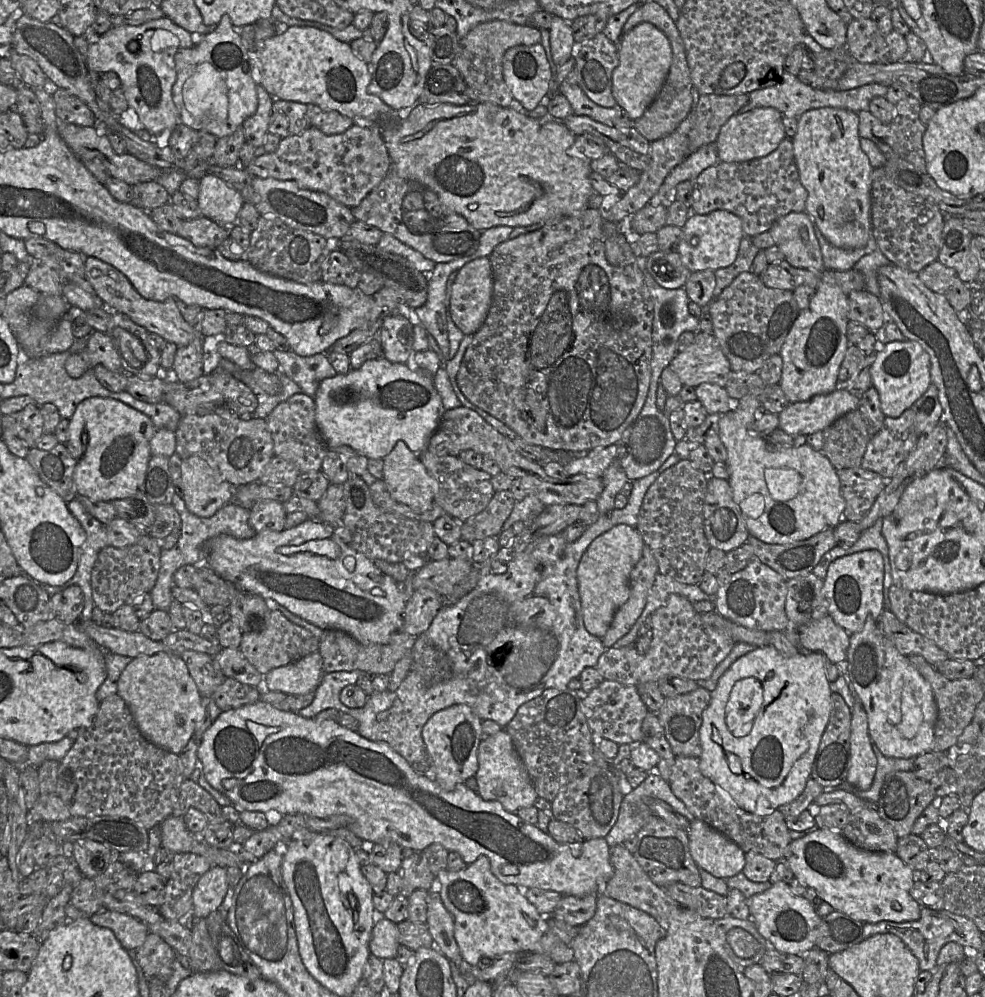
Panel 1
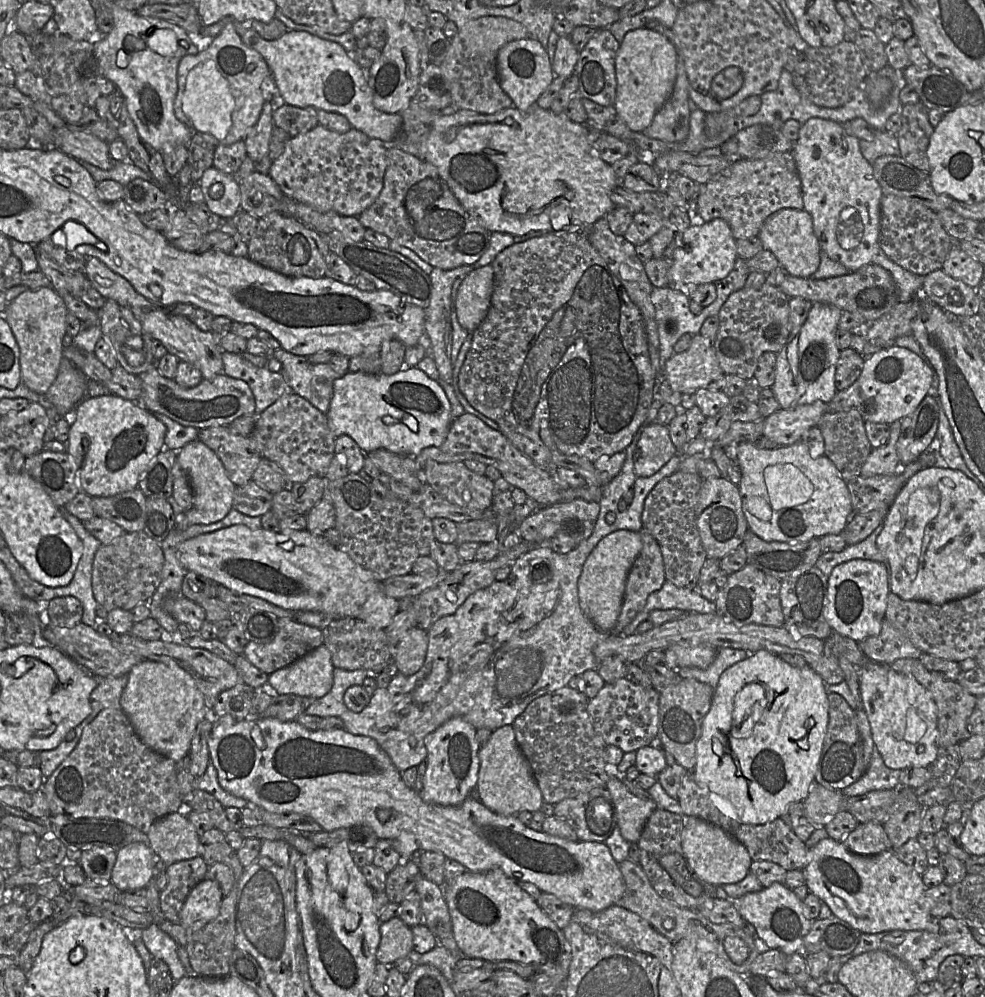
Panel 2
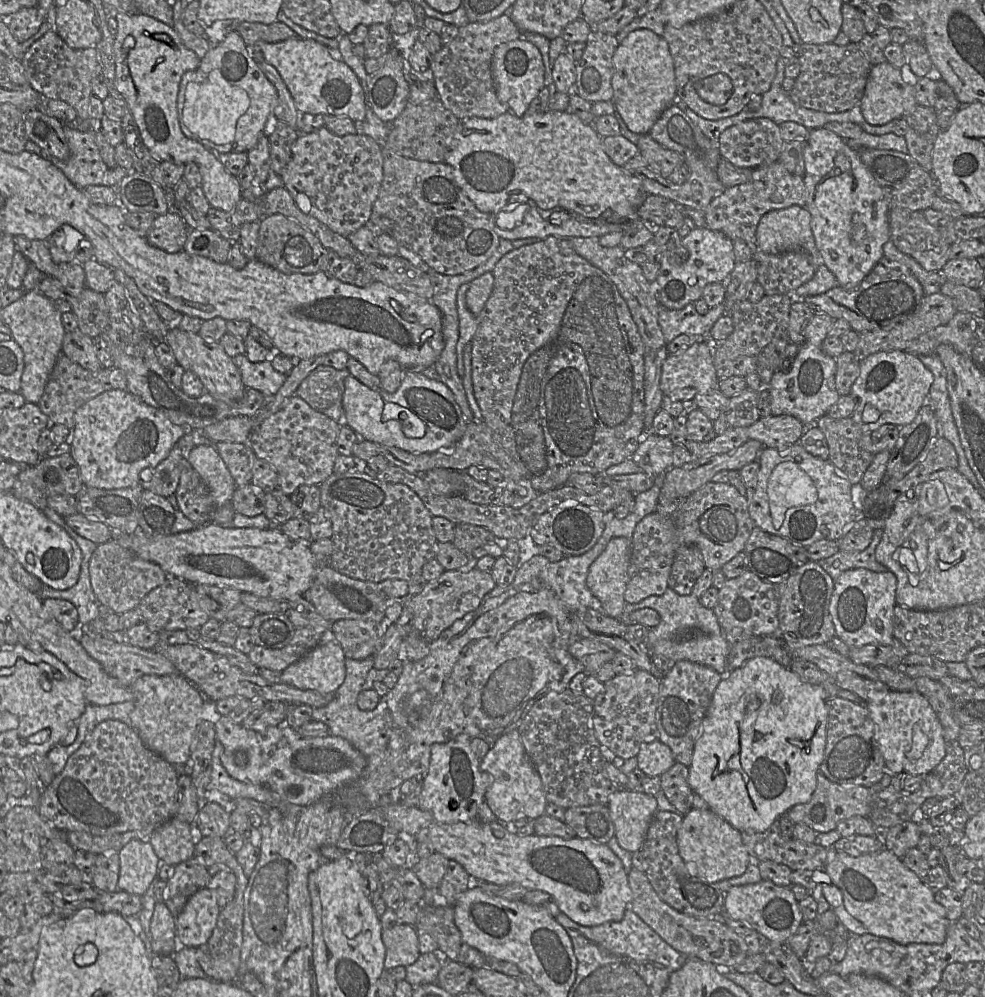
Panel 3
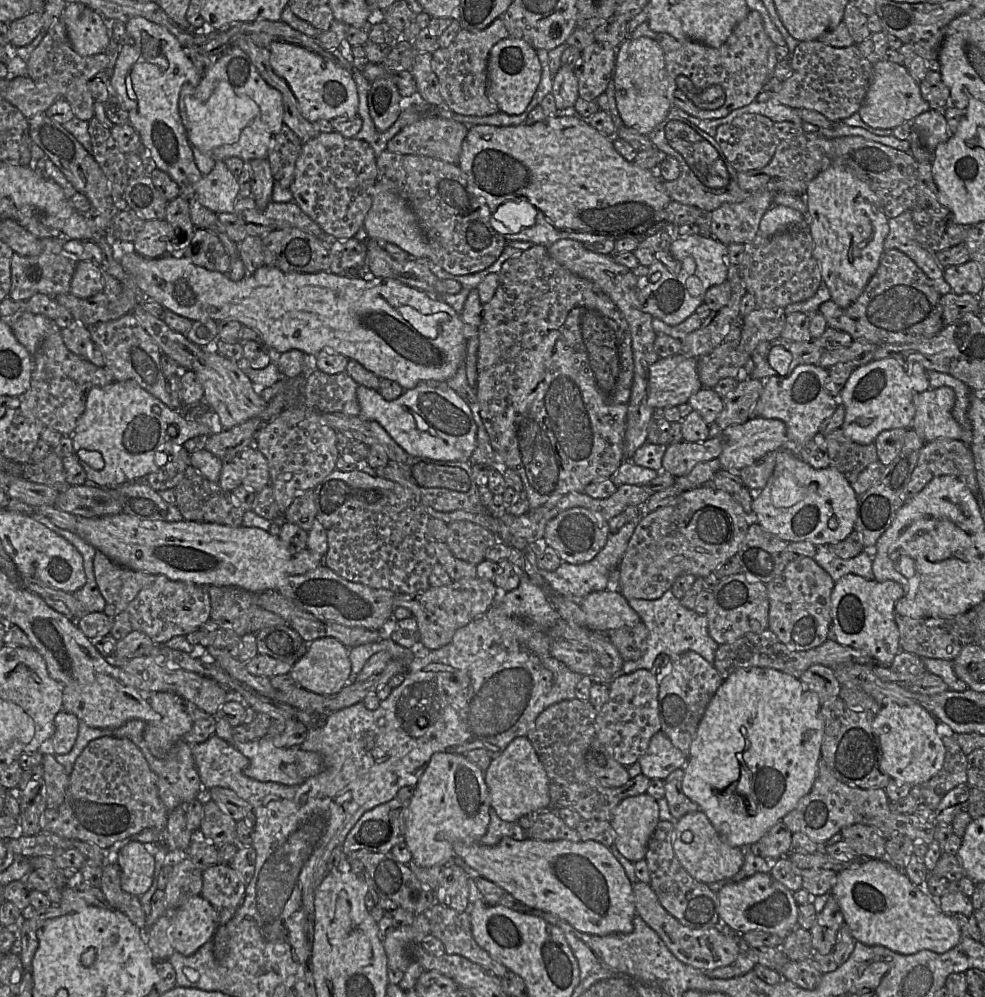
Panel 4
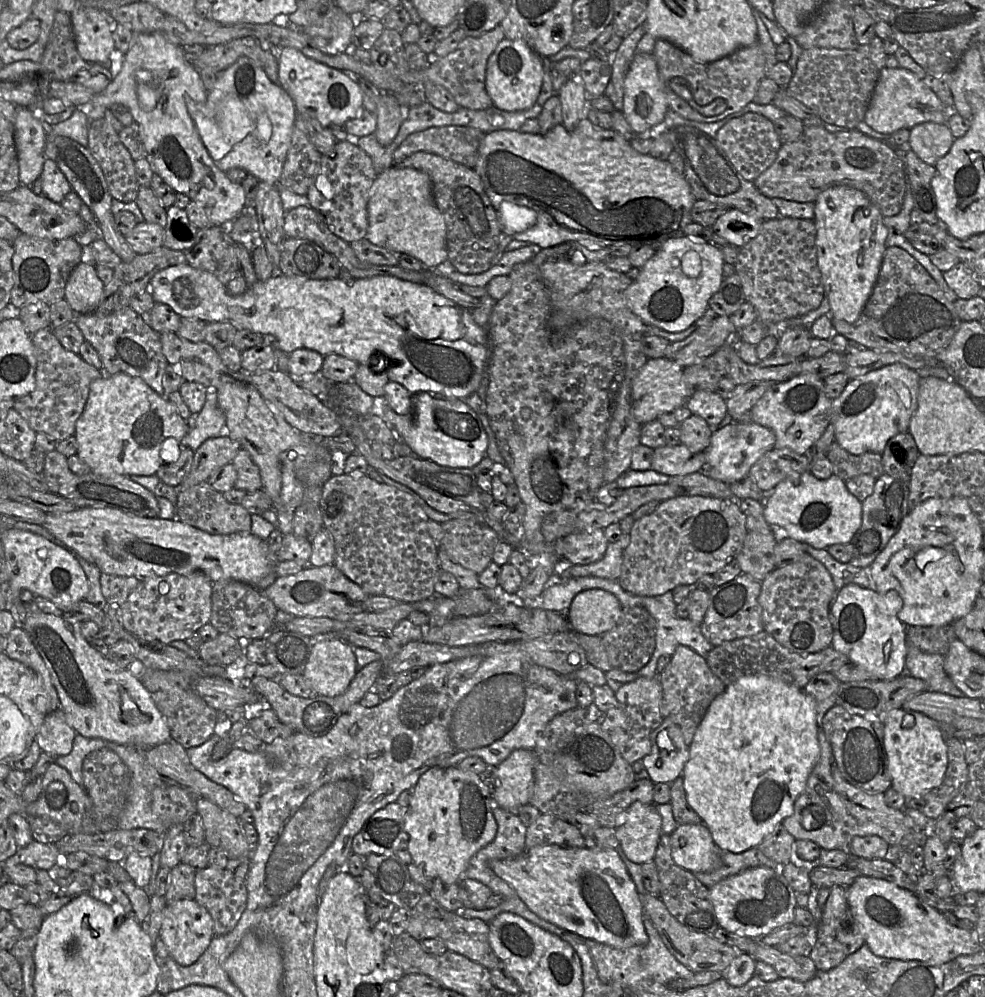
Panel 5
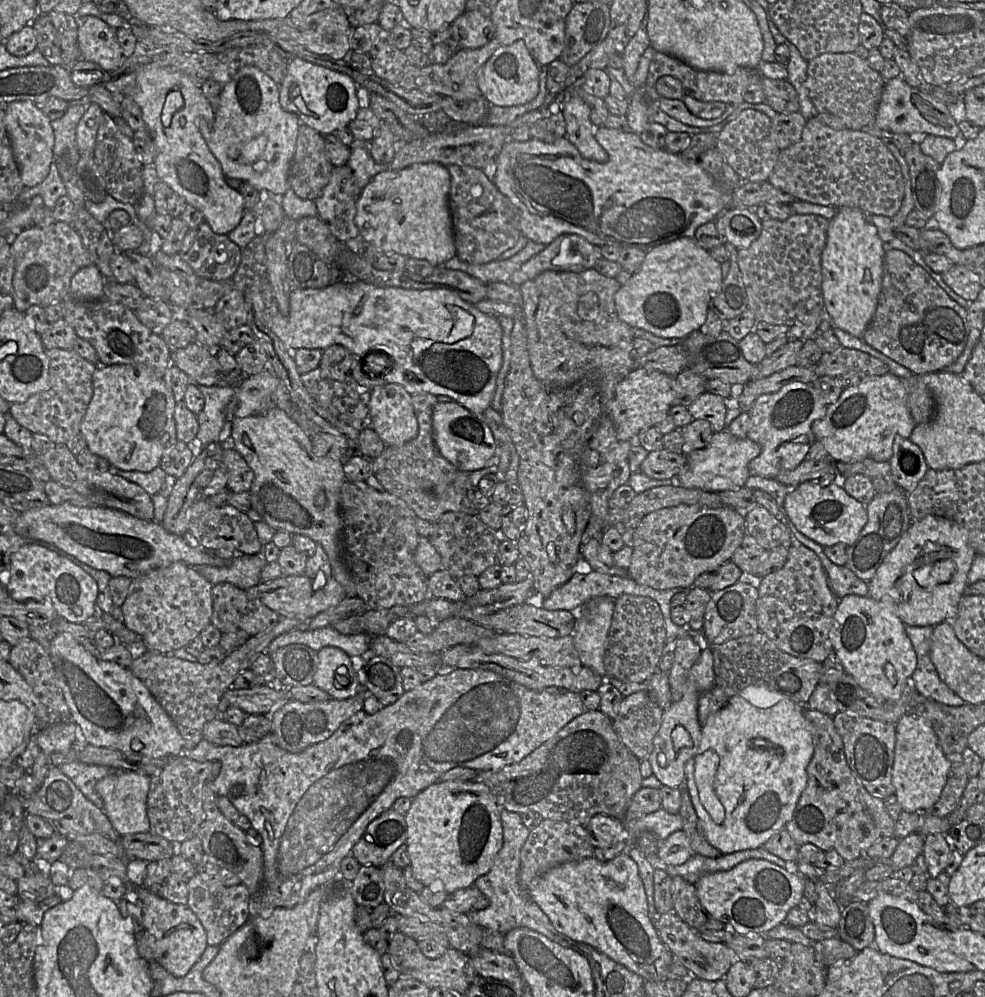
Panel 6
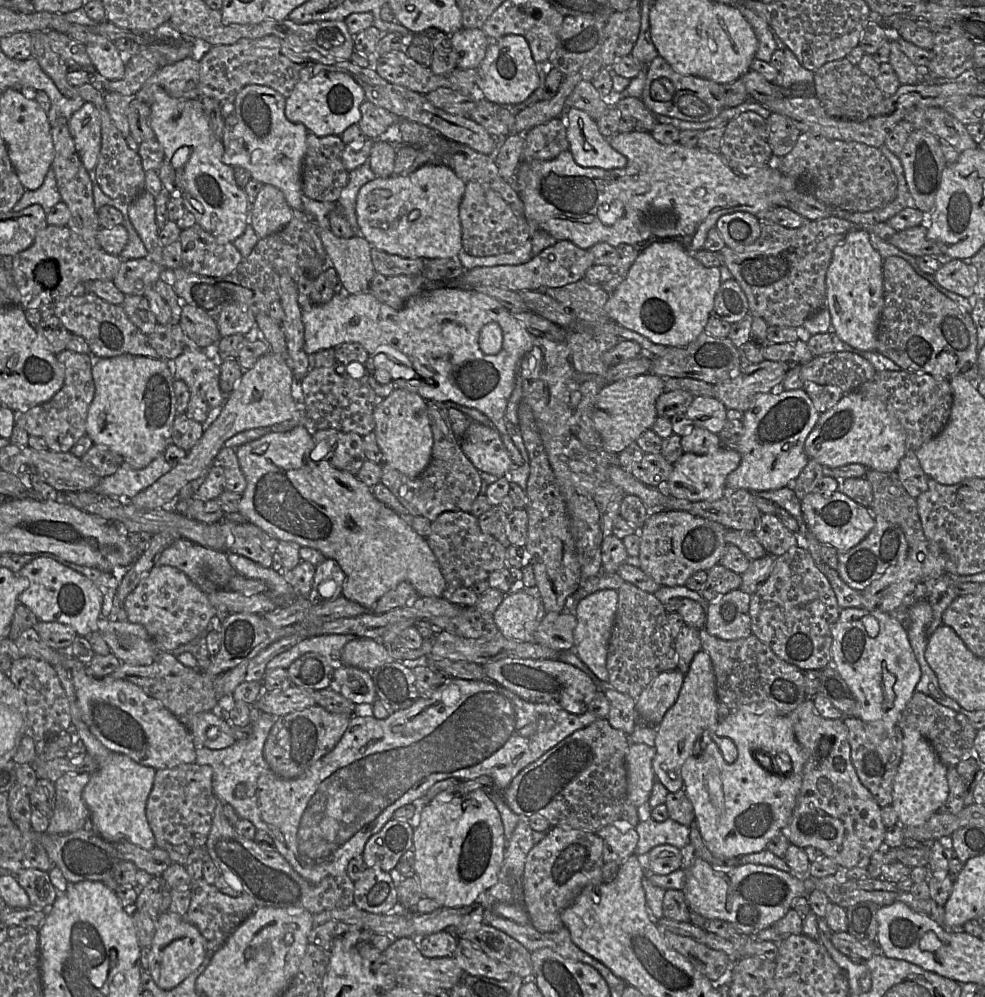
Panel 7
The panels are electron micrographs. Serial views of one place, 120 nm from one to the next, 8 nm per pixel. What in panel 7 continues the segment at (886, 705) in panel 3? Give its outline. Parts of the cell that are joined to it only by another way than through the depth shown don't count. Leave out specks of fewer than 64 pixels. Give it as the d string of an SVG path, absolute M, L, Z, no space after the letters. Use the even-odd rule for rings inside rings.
M904 728L903 755L893 782L892 806L904 827L920 826L938 813L949 794L947 766L930 743L913 728Z

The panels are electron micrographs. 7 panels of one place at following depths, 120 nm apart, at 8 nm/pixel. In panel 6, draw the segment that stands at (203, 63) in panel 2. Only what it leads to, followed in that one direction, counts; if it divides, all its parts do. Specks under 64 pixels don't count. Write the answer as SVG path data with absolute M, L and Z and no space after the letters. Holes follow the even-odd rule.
M253 66L240 68L234 77L222 86L219 104L214 112L209 148L221 164L223 174L238 178L255 186L261 192L281 197L289 186L288 177L296 149L300 120L294 113L285 111L279 102L279 85L268 75Z

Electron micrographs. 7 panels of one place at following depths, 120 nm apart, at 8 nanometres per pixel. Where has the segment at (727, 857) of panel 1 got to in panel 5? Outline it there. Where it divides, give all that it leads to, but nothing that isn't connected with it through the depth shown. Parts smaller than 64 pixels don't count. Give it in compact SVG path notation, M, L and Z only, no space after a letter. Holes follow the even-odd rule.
M704 823L699 824L679 824L670 834L671 855L674 862L692 872L712 872L722 865L721 851L714 843L708 827ZM679 839L686 839L686 845L681 846Z

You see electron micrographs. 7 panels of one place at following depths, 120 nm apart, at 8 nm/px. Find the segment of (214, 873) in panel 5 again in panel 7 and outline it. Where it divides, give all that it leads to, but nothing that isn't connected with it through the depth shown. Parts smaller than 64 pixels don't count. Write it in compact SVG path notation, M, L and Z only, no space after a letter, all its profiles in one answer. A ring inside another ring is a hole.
M203 878L192 881L190 885L191 900L185 919L197 927L205 940L207 951L218 950L256 909L254 900L246 893L232 897L220 892L214 884L207 883Z

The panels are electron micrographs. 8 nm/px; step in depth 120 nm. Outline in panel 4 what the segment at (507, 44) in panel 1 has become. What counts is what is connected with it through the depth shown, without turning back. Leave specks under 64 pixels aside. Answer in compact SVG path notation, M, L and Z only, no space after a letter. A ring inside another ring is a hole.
M501 18L481 31L461 29L451 44L432 53L432 68L436 74L443 107L464 116L489 116L499 112L498 106L487 95L487 64L491 48L509 33Z

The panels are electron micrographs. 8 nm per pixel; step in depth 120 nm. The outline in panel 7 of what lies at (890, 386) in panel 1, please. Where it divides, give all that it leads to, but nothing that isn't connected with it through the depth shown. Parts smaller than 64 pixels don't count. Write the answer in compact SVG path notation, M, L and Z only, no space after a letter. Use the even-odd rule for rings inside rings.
M854 390L843 394L835 406L820 415L805 440L804 451L824 468L858 463L867 469L891 472L896 471L907 451L906 432L884 402Z

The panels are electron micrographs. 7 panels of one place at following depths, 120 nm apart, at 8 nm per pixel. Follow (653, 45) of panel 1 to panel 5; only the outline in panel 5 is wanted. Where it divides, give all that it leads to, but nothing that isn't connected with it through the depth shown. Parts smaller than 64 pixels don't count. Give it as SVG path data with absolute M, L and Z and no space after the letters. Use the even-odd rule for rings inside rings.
M636 53L624 80L623 114L636 134L661 124L669 110L665 83L661 79L653 54Z

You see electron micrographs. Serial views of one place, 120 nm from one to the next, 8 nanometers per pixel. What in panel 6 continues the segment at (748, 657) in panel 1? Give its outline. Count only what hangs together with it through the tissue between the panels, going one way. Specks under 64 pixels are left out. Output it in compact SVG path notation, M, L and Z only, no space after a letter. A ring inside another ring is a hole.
M751 685L743 689L738 695L729 698L726 705L719 711L711 714L705 725L702 727L698 749L695 755L685 764L684 785L686 785L688 789L691 801L701 821L708 842L722 854L730 854L737 851L762 847L771 836L776 834L782 828L785 828L786 823L793 817L799 798L807 785L807 766L814 753L814 741L811 733L811 726L804 717L803 709L804 705L798 704L774 690L764 686ZM756 738L762 738L777 745L782 749L783 754L778 755L776 752L771 752L766 748L753 747L752 741Z

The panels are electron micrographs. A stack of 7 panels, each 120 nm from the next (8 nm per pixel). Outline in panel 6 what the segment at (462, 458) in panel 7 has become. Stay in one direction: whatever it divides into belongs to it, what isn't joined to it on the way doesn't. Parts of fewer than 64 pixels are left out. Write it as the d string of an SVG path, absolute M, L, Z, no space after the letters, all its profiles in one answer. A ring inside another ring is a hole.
M413 394L412 402L418 420L418 435L401 446L387 446L384 452L372 461L373 475L378 479L385 491L400 497L416 513L417 517L429 522L436 522L447 512L463 512L469 515L478 515L473 505L473 493L478 487L473 486L470 473L458 470L445 459L437 449L434 442L432 413L438 403L437 396L433 394Z

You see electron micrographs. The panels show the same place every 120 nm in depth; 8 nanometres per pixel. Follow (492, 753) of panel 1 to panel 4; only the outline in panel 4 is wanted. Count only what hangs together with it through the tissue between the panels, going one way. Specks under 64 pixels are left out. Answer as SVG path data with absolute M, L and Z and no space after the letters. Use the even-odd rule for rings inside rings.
M526 736L515 738L501 754L492 758L484 779L490 794L490 806L506 822L517 822L528 813L552 807L545 769Z

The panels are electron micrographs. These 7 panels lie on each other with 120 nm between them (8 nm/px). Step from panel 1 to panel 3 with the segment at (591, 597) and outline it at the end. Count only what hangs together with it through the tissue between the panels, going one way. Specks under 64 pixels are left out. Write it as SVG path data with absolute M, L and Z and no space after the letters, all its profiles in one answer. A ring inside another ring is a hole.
M612 538L602 554L593 562L587 576L587 586L608 616L619 619L625 608L624 592L628 583L628 568L632 539Z

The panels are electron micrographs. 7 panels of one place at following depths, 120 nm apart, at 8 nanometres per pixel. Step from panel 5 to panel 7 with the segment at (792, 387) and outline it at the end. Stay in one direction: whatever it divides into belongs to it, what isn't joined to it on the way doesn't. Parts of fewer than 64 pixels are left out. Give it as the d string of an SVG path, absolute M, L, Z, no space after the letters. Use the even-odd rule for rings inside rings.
M803 388L756 394L744 412L744 432L735 445L741 461L725 480L727 492L776 490L795 481L809 460L804 443L820 415Z

